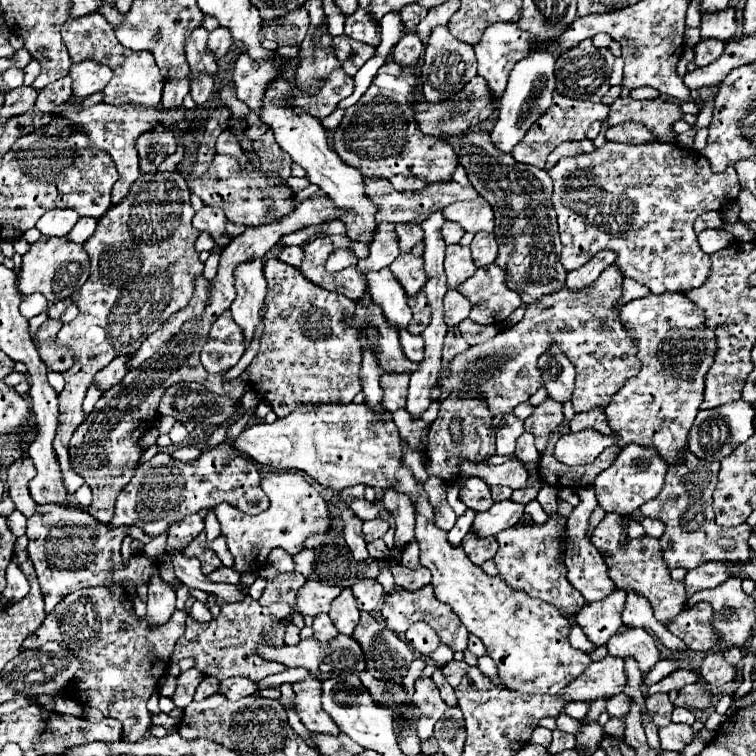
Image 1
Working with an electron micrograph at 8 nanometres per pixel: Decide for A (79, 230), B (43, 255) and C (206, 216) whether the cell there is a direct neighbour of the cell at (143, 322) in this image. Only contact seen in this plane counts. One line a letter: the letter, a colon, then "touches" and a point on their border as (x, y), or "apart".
A: touches (92, 232)
B: touches (89, 270)
C: touches (193, 225)

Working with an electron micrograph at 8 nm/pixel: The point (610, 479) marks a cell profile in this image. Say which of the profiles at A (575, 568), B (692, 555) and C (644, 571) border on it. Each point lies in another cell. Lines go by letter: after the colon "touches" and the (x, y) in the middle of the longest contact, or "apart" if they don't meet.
A: touches (595, 494)
B: touches (660, 490)
C: touches (614, 513)

